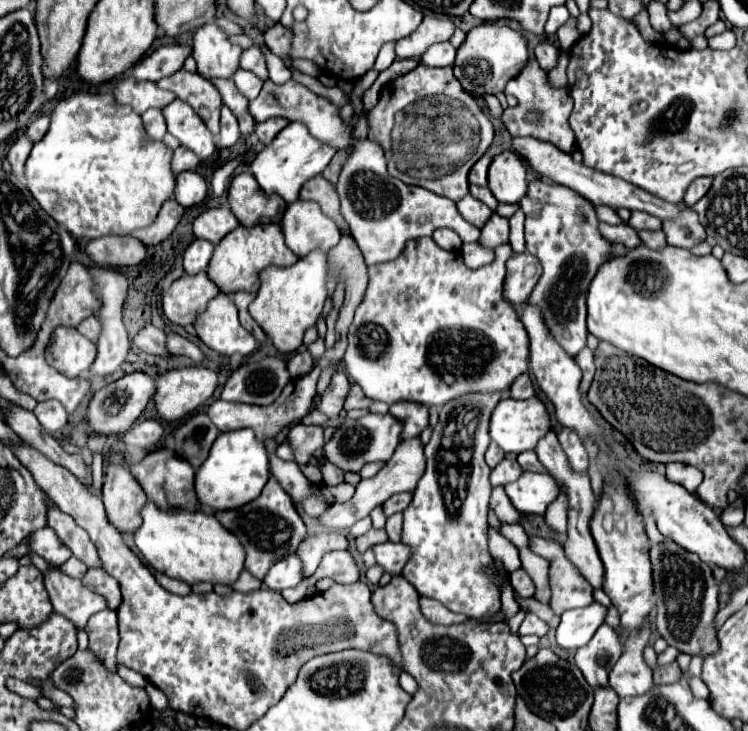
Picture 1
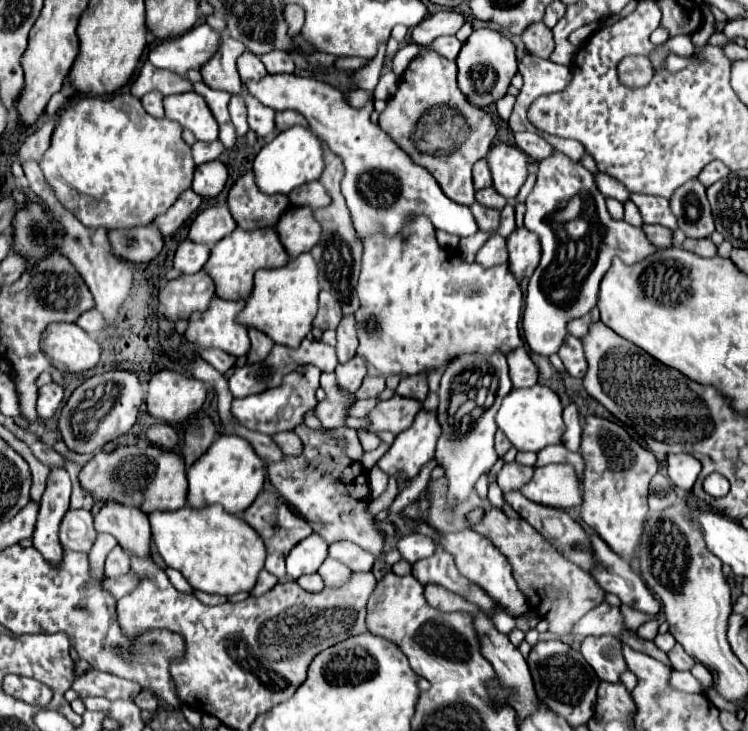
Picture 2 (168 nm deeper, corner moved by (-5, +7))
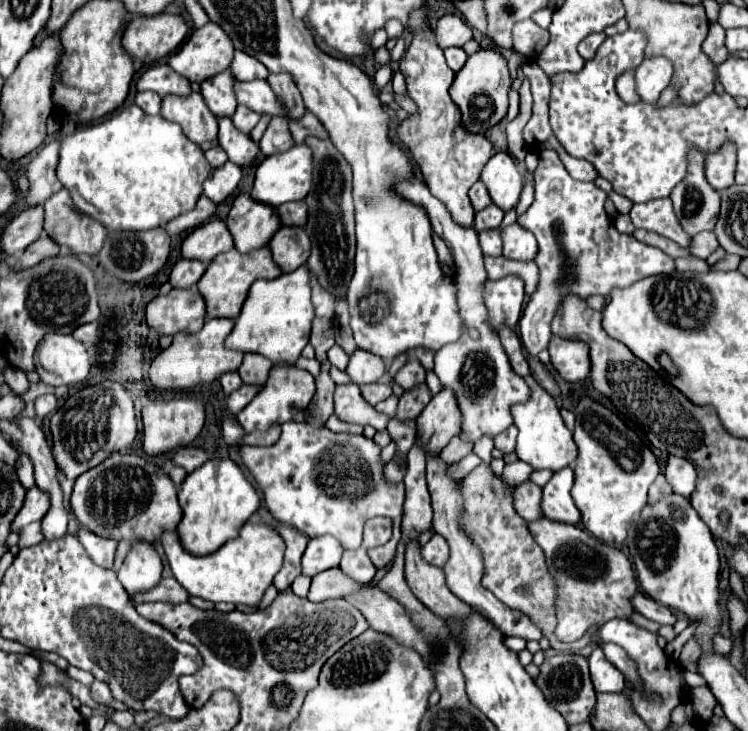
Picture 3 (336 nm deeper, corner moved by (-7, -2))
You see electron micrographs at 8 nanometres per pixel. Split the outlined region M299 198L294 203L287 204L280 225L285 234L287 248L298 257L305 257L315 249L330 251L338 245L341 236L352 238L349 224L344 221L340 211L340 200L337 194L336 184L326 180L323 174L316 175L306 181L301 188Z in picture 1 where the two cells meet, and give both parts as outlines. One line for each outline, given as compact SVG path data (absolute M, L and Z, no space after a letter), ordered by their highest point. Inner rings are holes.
M323 174L316 175L312 179L309 179L309 181L306 181L303 184L303 188L301 188L299 198L318 203L325 216L330 217L337 224L337 228L342 232L342 236L352 238L349 224L344 221L344 217L340 211L340 200L336 184L326 180Z
M301 198L287 204L280 225L287 248L300 258L315 249L330 251L342 236L337 224L325 216L318 203Z

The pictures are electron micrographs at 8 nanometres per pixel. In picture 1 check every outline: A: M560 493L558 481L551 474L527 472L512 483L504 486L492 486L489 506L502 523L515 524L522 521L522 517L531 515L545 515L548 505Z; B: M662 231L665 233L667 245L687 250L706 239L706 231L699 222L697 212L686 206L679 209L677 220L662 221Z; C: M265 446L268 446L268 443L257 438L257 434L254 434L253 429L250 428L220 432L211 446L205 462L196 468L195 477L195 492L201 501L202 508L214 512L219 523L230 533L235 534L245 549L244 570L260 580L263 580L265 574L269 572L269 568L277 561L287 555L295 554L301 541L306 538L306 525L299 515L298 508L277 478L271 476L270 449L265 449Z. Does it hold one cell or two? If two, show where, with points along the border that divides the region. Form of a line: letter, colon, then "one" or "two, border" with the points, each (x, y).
A: two, border (504, 486), (503, 489), (506, 496), (522, 516)
B: one
C: two, border (270, 475), (260, 493), (254, 499), (236, 508), (213, 511)

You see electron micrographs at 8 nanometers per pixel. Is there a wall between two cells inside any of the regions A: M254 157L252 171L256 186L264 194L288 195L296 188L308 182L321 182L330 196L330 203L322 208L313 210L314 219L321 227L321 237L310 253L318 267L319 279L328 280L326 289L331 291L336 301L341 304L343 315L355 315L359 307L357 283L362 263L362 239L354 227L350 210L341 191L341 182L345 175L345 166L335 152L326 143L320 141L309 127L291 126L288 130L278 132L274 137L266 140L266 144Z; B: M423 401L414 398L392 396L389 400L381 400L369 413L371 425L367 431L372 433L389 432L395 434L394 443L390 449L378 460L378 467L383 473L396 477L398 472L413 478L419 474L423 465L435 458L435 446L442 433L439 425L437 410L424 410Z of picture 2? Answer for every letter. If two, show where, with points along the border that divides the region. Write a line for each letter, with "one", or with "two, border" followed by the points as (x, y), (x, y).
A: two, border (323, 143), (321, 145), (324, 157), (323, 167), (317, 180)
B: two, border (422, 407), (415, 414), (411, 423), (395, 435)

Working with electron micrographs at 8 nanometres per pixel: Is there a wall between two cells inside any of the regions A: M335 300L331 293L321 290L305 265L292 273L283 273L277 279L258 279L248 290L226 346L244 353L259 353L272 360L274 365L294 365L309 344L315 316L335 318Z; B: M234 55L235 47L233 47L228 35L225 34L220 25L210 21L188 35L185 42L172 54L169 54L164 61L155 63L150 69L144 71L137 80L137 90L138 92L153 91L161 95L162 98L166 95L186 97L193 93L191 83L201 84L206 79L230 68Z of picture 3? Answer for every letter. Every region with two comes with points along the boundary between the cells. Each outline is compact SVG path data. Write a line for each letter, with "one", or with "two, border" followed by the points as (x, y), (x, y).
A: two, border (312, 277), (310, 279), (310, 299), (315, 315)
B: two, border (165, 60), (178, 74), (191, 82)

